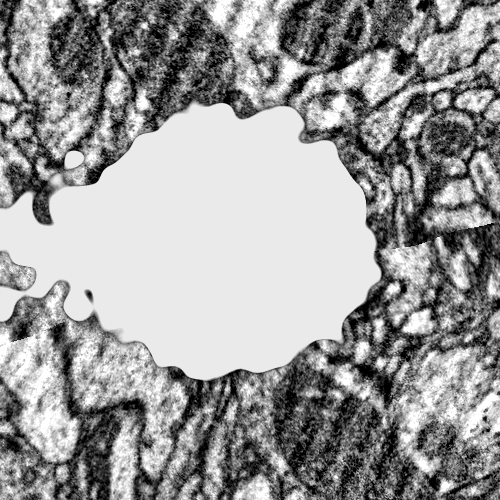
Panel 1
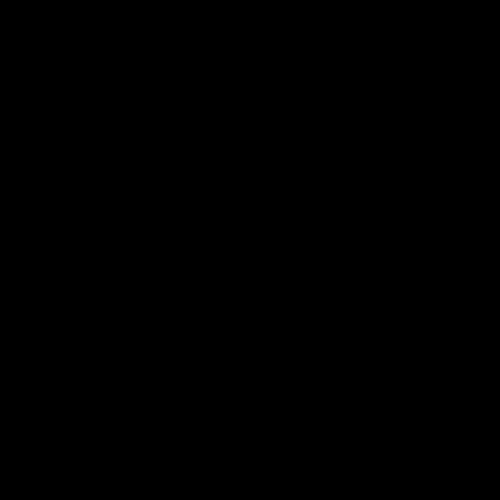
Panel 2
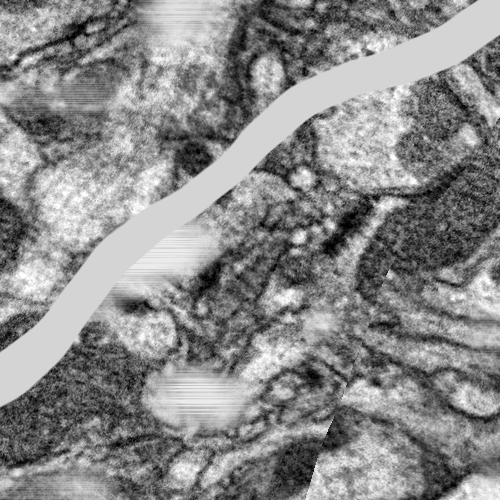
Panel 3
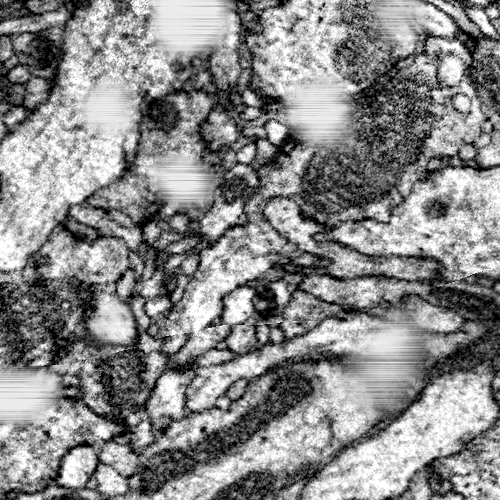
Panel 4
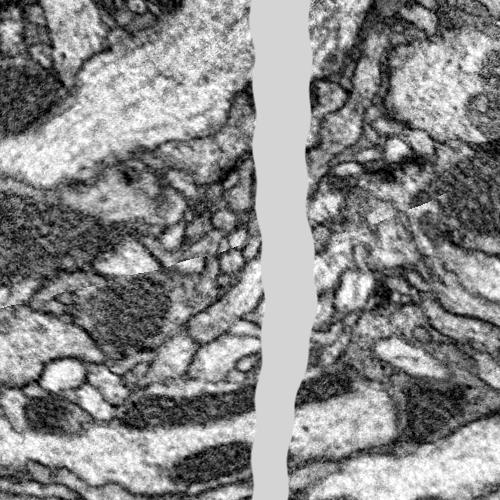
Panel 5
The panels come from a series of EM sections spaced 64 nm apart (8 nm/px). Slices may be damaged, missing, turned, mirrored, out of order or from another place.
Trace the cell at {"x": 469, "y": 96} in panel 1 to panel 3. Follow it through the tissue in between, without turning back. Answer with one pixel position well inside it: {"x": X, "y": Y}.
{"x": 50, "y": 80}

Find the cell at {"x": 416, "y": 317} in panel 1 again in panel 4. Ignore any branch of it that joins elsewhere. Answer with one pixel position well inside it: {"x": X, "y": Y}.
{"x": 249, "y": 97}

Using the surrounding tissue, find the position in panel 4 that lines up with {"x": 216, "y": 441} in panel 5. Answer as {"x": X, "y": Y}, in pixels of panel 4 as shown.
{"x": 233, "y": 477}

